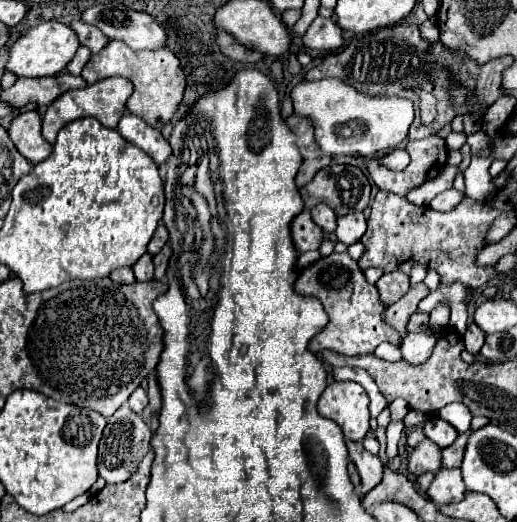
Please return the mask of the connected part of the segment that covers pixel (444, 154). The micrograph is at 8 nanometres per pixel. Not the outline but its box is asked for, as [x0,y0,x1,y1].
[366,136,448,196]

